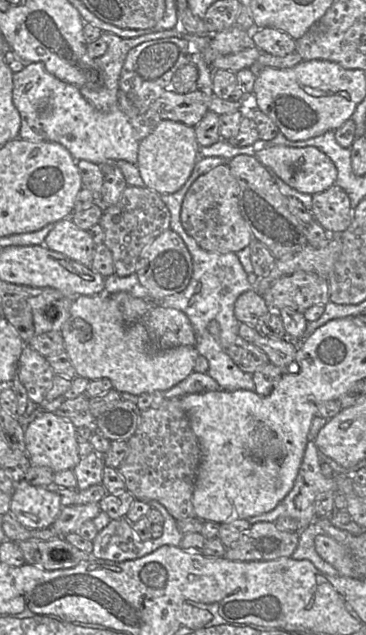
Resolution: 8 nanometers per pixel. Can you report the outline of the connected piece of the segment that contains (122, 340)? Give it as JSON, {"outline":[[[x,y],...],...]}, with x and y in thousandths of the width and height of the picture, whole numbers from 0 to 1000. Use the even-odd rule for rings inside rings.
{"outline":[[[292,461],[208,468],[194,480],[189,501],[164,523],[178,554],[189,559],[210,592],[246,600],[295,595],[322,617],[374,624],[467,613],[530,586],[544,561],[530,545],[434,548],[413,535],[391,510],[350,509],[342,504],[331,488]]]}

